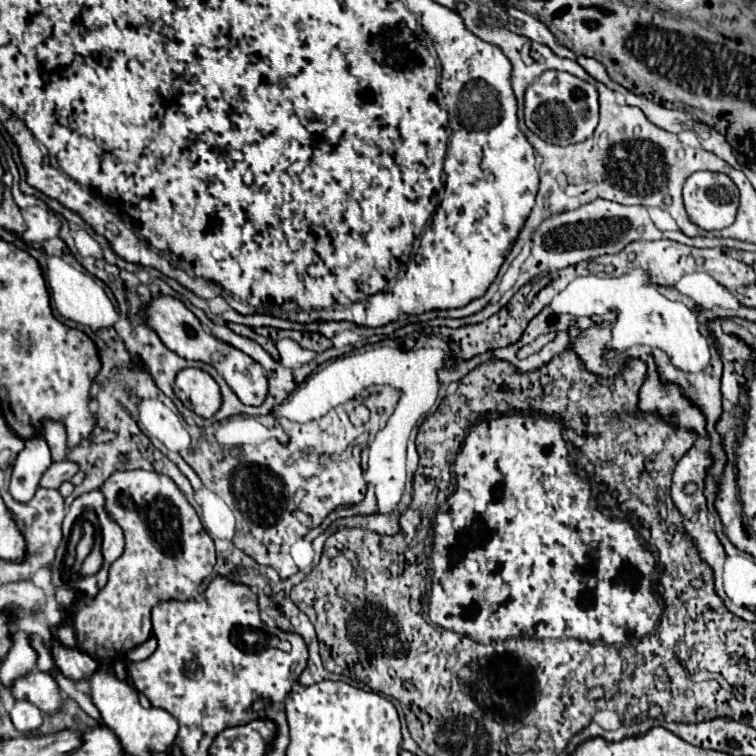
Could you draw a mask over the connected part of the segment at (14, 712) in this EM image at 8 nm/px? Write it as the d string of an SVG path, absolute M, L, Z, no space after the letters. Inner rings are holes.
M16 700L14 708L10 710L10 718L12 718L14 726L20 732L38 730L40 724L42 724L42 712L40 712L40 708L36 708L34 704L30 704L28 700Z

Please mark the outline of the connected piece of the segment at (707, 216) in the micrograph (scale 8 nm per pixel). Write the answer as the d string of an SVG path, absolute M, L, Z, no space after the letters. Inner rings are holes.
M694 172L684 182L684 206L690 222L700 226L702 230L722 230L730 226L736 218L738 210L738 188L726 174L716 172Z

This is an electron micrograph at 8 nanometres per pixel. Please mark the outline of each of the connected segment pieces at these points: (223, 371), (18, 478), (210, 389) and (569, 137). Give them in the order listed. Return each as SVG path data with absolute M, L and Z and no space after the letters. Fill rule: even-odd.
M154 296L150 298L150 302L144 304L144 308L138 312L138 318L150 326L158 336L160 340L172 350L176 352L178 356L186 358L186 360L200 360L200 362L206 362L206 364L212 364L218 374L226 380L226 384L234 390L234 394L244 402L244 404L250 404L250 406L260 406L266 398L266 392L268 392L268 382L266 382L266 376L264 376L264 370L258 362L254 362L250 356L246 356L244 352L216 340L212 334L208 334L202 326L200 326L200 320L176 298L172 296Z
M36 434L26 440L24 450L16 456L10 494L16 502L30 502L42 474L52 466L52 454L42 434Z
M184 368L176 374L174 394L188 410L202 418L212 418L222 404L218 384L200 368Z
M546 70L542 72L524 94L524 120L526 126L548 144L576 144L592 136L598 126L598 92L592 84L568 74Z

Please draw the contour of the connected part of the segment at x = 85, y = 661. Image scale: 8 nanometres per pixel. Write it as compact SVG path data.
M60 644L54 646L54 660L56 660L58 670L60 670L66 678L70 678L70 680L74 680L74 682L76 682L76 680L86 680L86 678L90 678L98 668L96 660L88 656L88 654L80 652L80 650L76 650L76 648L68 650L68 648L60 646Z

